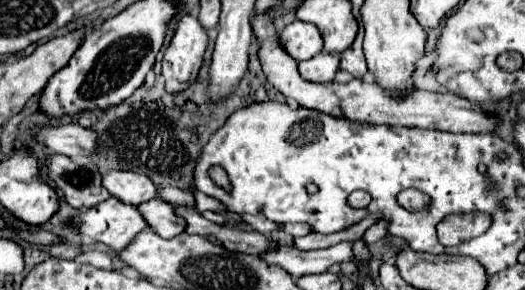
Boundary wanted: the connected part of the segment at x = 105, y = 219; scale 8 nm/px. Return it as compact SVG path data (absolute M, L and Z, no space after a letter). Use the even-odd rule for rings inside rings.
M109 198L77 218L81 236L103 242L111 250L123 250L139 232L147 228L137 206Z

